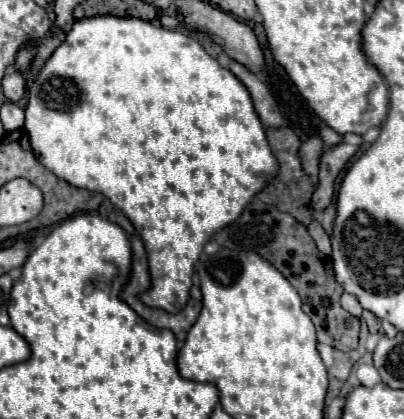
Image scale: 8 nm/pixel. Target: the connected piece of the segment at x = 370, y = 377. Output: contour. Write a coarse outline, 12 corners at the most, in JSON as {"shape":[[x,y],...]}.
{"shape":[[360,364],[356,376],[362,386],[376,386],[380,374],[372,364]]}

